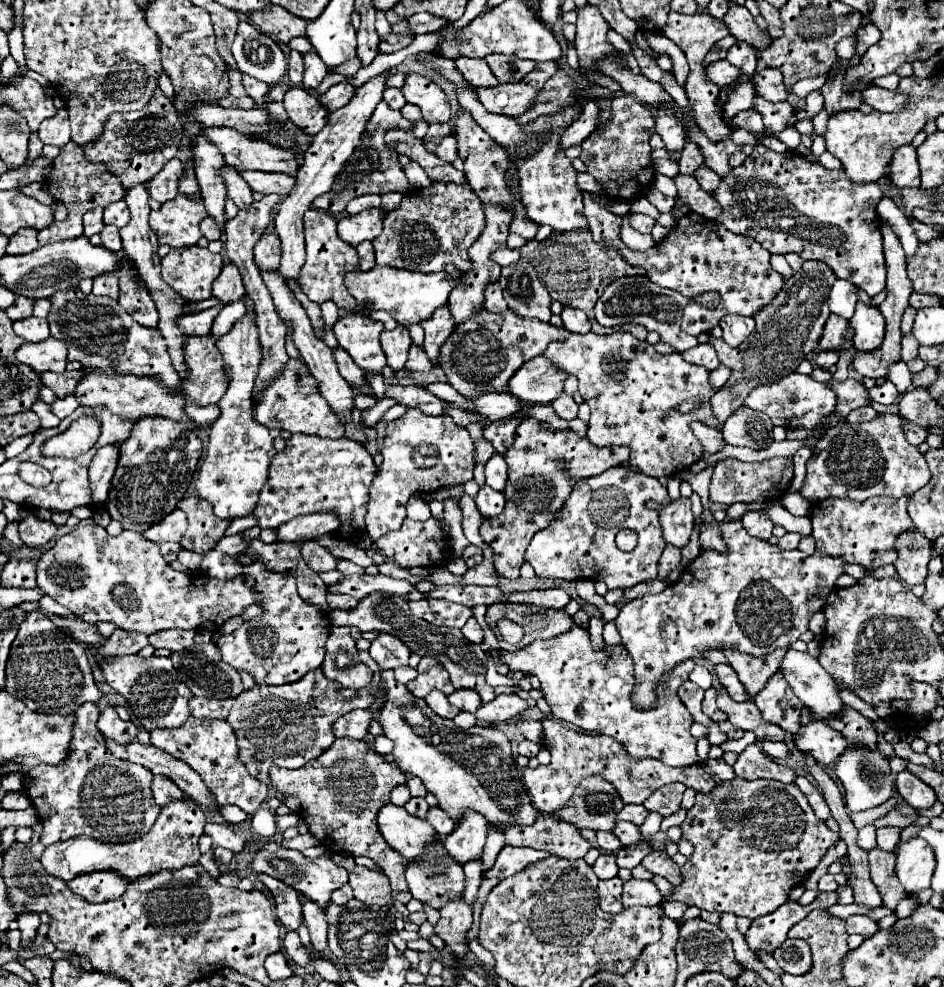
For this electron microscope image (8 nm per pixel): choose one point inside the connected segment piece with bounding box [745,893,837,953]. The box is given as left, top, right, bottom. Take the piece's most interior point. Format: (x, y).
(765, 933)

